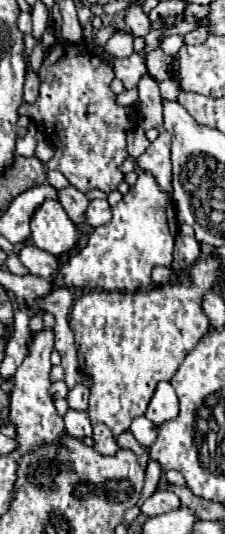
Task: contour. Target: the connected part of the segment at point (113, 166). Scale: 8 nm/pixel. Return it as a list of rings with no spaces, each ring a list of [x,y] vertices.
[[[59,38],[45,54],[39,68],[39,96],[35,102],[23,102],[19,114],[43,126],[55,154],[47,162],[49,170],[59,170],[79,192],[99,188],[105,194],[117,190],[123,180],[119,166],[127,158],[127,132],[137,126],[135,106],[117,104],[111,92],[113,72],[81,44]]]

